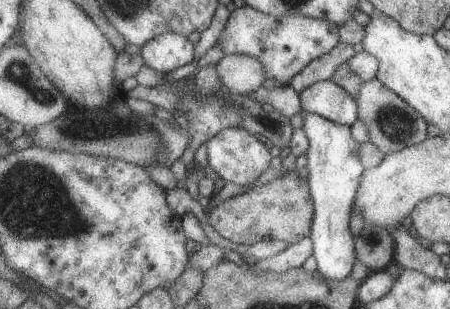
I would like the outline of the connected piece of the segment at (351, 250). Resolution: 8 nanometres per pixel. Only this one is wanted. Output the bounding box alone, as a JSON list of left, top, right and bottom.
[303,113,364,281]

